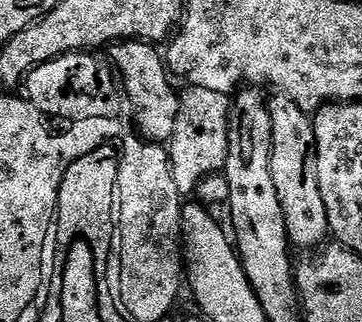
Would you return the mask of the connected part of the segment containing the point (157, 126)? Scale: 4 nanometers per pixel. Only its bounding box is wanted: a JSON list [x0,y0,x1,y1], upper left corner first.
[108,39,179,145]

